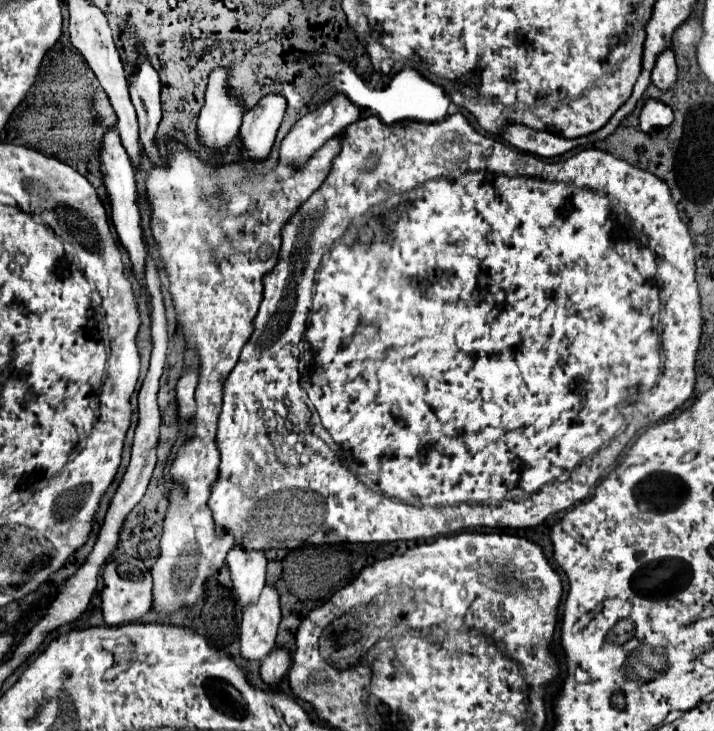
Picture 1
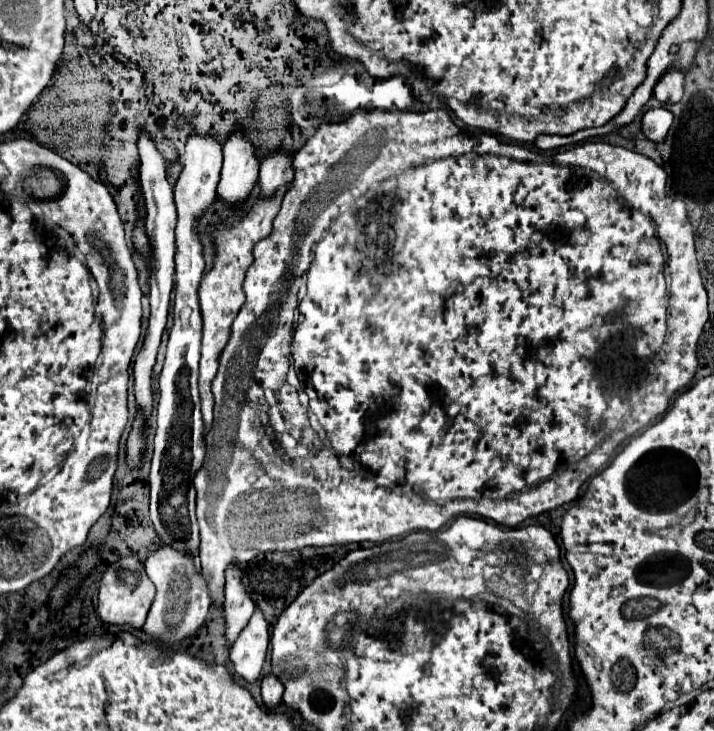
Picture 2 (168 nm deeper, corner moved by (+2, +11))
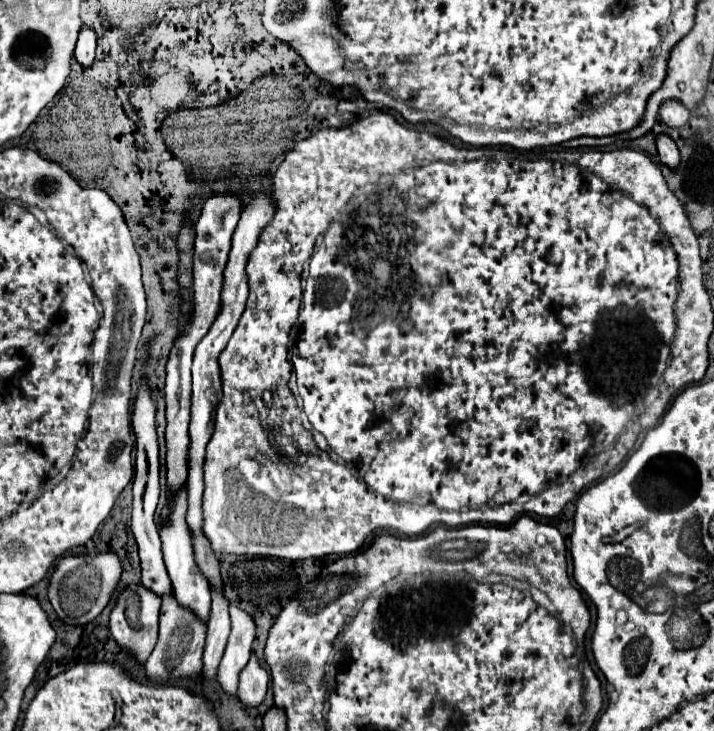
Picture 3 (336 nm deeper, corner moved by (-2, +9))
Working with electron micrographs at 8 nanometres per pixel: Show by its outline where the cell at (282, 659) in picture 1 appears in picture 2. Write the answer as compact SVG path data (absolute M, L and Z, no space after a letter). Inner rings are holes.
M274 675L264 677L264 679L260 681L260 685L262 685L262 701L264 701L264 705L266 705L268 709L280 705L282 693L284 693L284 685L282 685Z

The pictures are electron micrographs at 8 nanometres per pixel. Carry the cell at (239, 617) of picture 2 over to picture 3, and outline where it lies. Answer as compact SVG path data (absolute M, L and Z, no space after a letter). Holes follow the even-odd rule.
M230 603L230 619L232 619L232 633L228 637L228 645L224 657L218 667L218 681L226 693L236 693L238 689L238 673L242 671L244 663L250 659L252 641L256 637L256 623L244 609Z

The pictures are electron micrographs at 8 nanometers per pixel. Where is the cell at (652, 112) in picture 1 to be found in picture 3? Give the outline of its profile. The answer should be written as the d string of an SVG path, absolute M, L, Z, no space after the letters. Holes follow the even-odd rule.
M662 133L662 135L656 137L656 147L658 147L660 161L674 169L678 165L678 147L676 147L676 143L668 135Z

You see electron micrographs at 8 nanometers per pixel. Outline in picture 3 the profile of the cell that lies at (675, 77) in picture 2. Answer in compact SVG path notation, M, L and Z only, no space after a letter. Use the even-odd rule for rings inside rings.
M668 99L660 107L660 117L666 125L684 125L688 115L690 115L690 111L678 99Z

